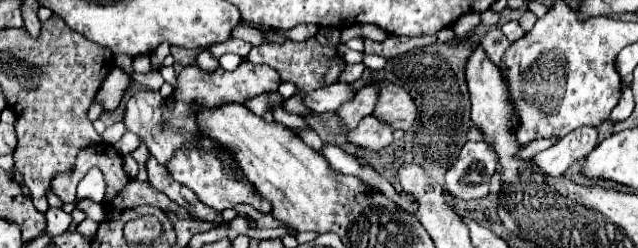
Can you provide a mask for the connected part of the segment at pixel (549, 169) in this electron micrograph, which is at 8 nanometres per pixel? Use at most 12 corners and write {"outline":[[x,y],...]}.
{"outline":[[579,127],[533,161],[563,175],[599,145],[599,131]]}

